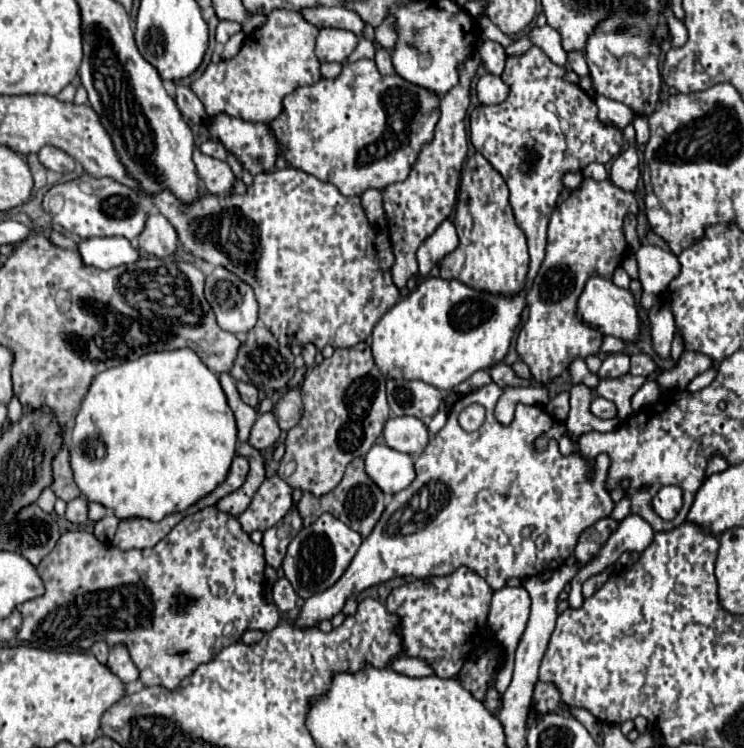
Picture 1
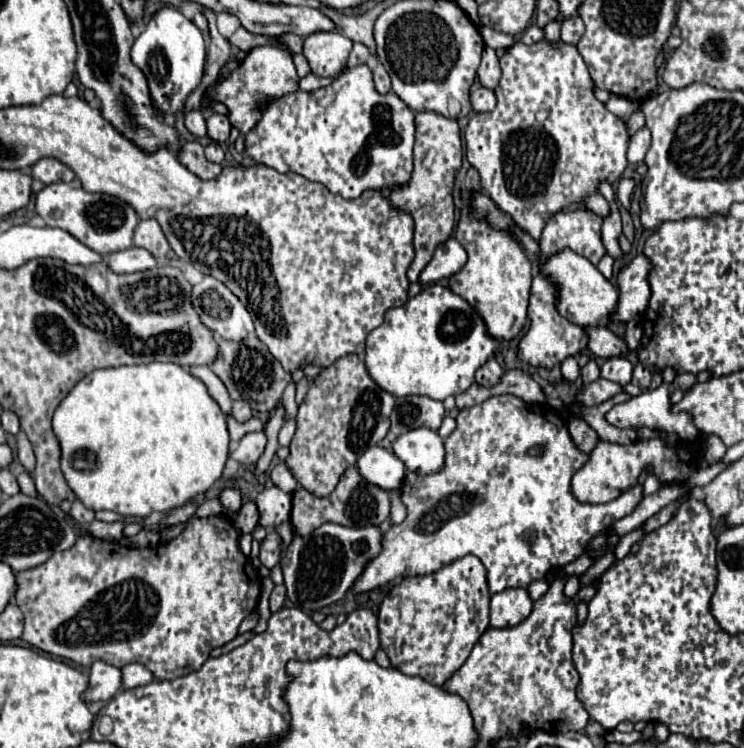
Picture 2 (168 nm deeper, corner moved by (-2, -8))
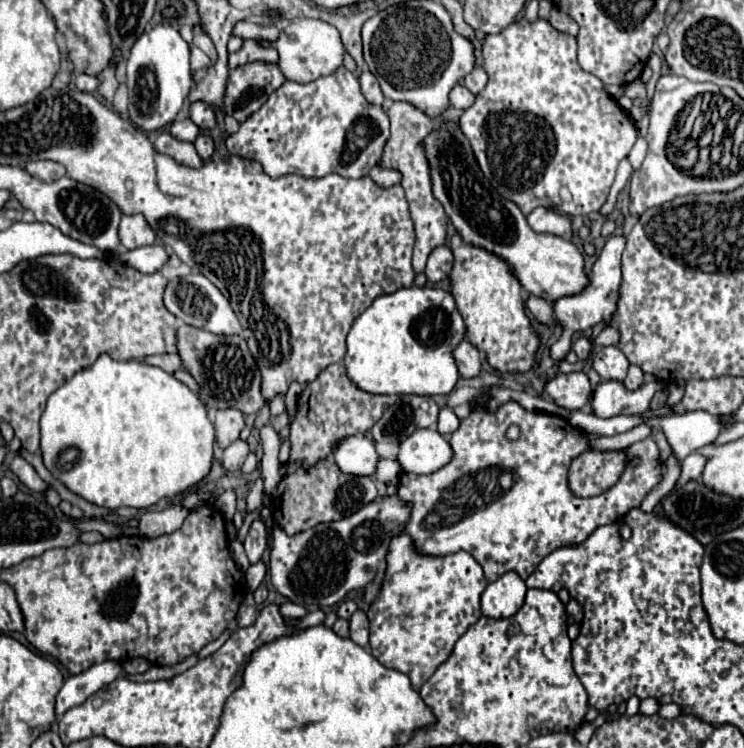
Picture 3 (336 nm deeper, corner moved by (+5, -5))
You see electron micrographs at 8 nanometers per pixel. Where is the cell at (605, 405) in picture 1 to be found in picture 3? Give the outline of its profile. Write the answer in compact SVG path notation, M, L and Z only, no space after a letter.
M600 381L592 395L590 407L596 417L616 417L616 415L642 415L648 411L654 393L660 389L660 383L648 383L636 391L628 391L620 381Z

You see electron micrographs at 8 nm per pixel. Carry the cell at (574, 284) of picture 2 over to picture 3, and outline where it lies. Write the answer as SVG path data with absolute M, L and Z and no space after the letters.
M454 121L436 123L432 133L422 139L422 147L430 165L432 193L442 203L464 243L482 247L498 255L508 265L512 265L512 255L506 247L516 247L516 279L528 293L546 301L556 301L560 295L572 295L572 291L580 291L580 287L588 283L584 259L578 247L558 235L536 233L530 229L520 207L492 189L488 179L482 175L470 141Z

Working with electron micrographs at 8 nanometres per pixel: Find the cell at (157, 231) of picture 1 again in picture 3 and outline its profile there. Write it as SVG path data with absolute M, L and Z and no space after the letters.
M122 215L118 237L124 249L136 249L142 245L152 245L156 241L154 231L146 223L144 215Z

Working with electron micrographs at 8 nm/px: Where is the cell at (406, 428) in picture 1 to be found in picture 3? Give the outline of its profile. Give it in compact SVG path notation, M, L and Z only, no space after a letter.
M424 429L400 443L396 459L406 473L430 475L450 463L452 455L450 443L436 429Z

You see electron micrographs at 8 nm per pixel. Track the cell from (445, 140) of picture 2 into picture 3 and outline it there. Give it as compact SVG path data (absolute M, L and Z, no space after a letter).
M392 103L392 105L388 105L386 113L388 113L388 119L390 119L390 137L384 145L384 153L378 161L378 167L394 169L402 175L400 185L406 191L410 215L412 215L412 221L414 221L414 227L416 227L416 245L414 245L412 267L414 267L416 273L422 273L424 267L426 267L426 259L428 259L430 251L434 247L446 243L446 227L448 227L448 217L446 217L444 209L440 207L440 203L432 195L428 161L424 159L424 149L420 147L420 139L424 139L424 135L428 135L428 131L432 131L434 125L432 125L430 117L426 117L420 109L416 109L408 103Z

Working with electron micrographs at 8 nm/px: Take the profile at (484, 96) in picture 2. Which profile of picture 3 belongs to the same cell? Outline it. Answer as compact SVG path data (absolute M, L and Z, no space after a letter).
M456 85L452 91L450 91L450 105L456 107L456 109L468 109L472 103L474 103L474 95L464 87L464 85Z

